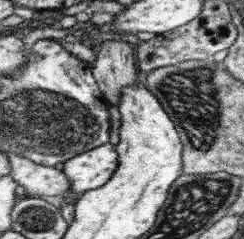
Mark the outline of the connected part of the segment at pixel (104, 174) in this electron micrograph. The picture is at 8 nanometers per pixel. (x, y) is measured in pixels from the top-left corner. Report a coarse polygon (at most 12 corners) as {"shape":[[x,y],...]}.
{"shape":[[107,142],[65,160],[61,171],[77,196],[115,172]]}

